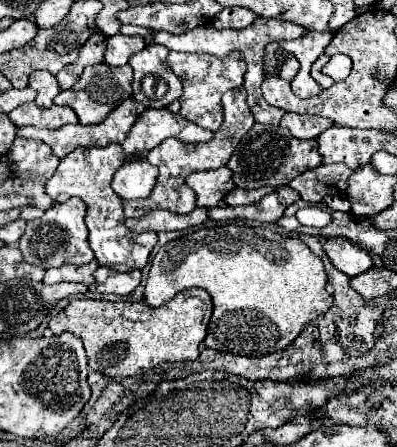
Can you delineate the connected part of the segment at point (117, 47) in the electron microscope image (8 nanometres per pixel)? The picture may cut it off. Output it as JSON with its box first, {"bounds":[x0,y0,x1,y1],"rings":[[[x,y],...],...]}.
{"bounds":[104,35,146,67],"rings":[[[114,35],[106,41],[106,53],[104,53],[104,63],[112,67],[126,65],[128,59],[138,53],[142,47],[146,47],[146,41],[136,35],[136,37],[126,37],[126,35]]]}

